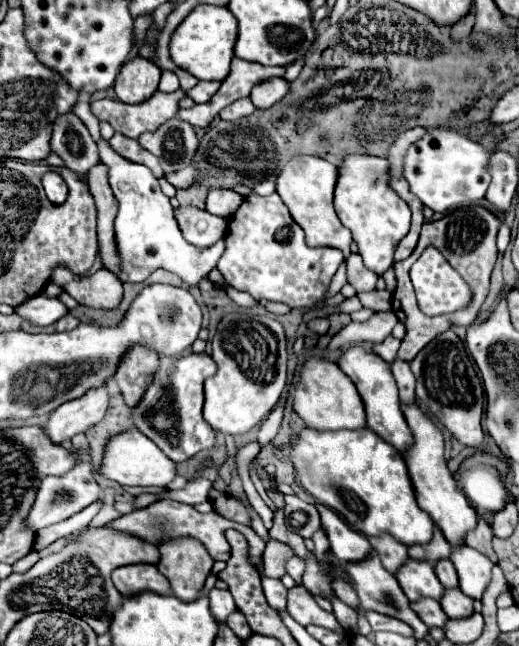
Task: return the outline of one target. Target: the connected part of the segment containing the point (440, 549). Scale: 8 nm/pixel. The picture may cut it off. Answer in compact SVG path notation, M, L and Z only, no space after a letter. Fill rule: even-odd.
M438 528L434 530L434 538L432 538L432 542L428 546L412 546L412 548L408 548L410 558L428 560L432 564L448 558L450 552L452 552L452 546L446 542L446 538L442 536L442 532Z

